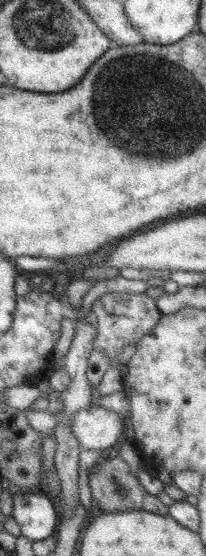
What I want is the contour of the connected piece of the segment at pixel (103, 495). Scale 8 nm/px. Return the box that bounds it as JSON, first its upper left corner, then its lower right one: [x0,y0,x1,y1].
[87,456,168,516]

